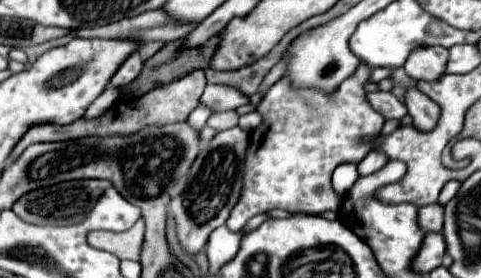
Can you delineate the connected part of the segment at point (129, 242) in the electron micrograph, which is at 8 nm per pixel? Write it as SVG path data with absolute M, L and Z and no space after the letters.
M138 220L136 228L131 228L127 232L112 232L96 230L88 234L87 241L94 248L111 251L120 260L138 260L140 248L144 240L144 222Z

